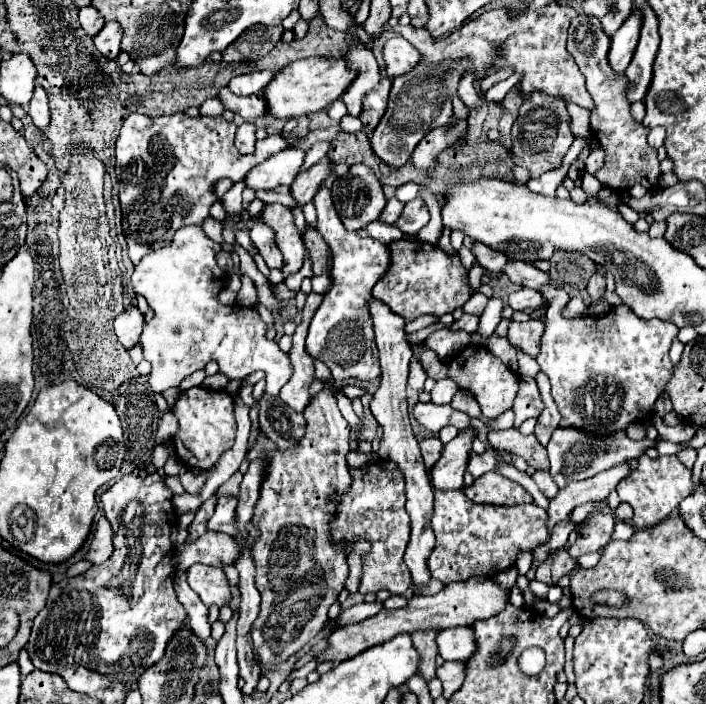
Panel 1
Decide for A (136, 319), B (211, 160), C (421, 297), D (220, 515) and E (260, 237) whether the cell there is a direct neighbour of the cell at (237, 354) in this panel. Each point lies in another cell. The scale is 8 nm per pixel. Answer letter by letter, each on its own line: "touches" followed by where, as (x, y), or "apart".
A: touches (141, 333)
B: touches (169, 242)
C: apart
D: apart
E: apart

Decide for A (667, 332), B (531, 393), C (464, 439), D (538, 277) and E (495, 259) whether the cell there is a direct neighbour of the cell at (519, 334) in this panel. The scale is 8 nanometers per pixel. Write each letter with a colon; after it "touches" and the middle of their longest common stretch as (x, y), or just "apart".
A: touches (540, 339)
B: apart
C: apart
D: apart
E: apart

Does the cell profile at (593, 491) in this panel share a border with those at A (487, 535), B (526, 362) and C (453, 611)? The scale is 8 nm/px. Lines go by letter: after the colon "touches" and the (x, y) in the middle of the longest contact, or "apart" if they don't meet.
A: touches (546, 520)
B: apart
C: apart

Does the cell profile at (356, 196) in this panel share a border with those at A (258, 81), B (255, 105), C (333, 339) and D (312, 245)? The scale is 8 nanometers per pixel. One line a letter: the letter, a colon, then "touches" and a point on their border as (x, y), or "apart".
A: apart
B: apart
C: touches (338, 215)
D: apart

